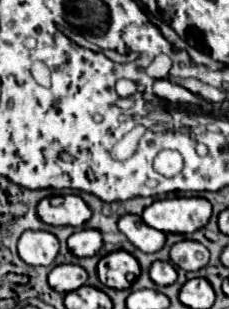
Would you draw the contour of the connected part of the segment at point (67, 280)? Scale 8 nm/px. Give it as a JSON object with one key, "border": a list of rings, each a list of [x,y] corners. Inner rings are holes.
{"border":[[[73,263],[55,265],[49,273],[49,285],[59,293],[69,293],[87,283],[87,271]]]}

